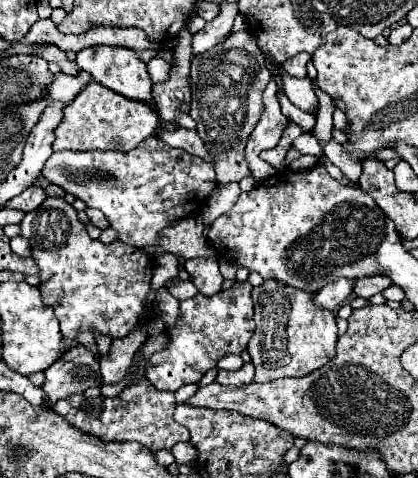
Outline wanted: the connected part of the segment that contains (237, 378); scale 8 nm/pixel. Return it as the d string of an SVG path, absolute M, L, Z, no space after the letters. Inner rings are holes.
M245 363L241 369L237 371L219 371L217 379L219 385L233 385L233 387L241 387L241 385L249 385L251 383L251 363Z

